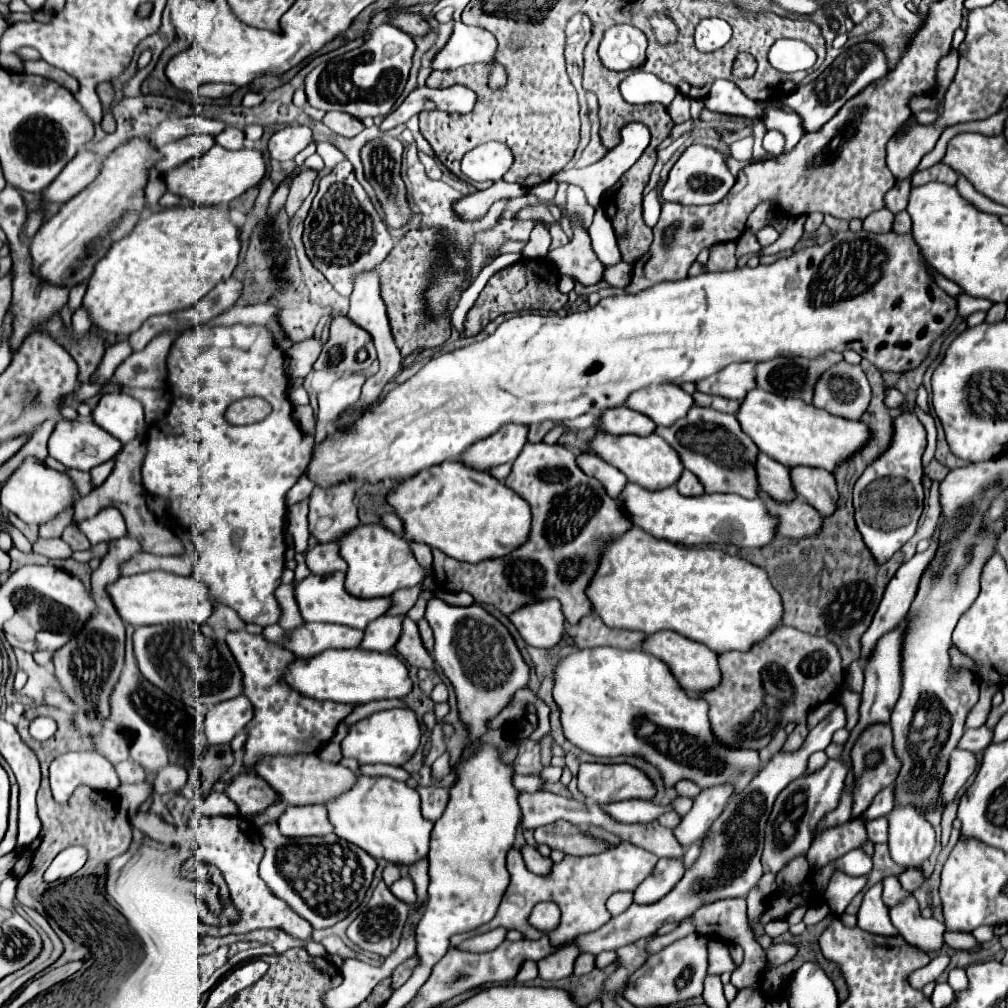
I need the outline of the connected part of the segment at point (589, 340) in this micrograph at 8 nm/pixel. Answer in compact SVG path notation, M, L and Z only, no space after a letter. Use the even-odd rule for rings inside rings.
M843 230L837 232L833 238L829 238L825 244L817 244L817 246L805 246L801 250L795 250L791 256L787 258L779 258L777 262L763 266L759 264L757 268L735 268L731 272L703 272L699 276L691 276L679 282L661 282L653 288L647 288L645 292L639 294L627 294L627 296L609 296L603 298L595 308L587 310L587 312L573 312L571 316L541 316L541 314L523 314L523 316L515 316L505 320L503 324L499 324L499 328L495 330L495 334L487 336L481 342L469 344L465 348L441 354L433 360L429 360L415 376L411 376L407 382L395 386L391 392L385 394L385 398L381 398L379 402L371 404L371 408L367 406L361 416L357 416L357 420L353 420L353 424L349 424L347 428L335 430L331 434L325 436L323 442L319 442L313 448L311 460L305 468L307 478L327 490L335 484L347 482L347 480L361 480L361 482L369 482L369 484L377 484L383 482L385 478L395 478L395 480L407 480L411 476L415 476L417 472L431 468L435 464L441 464L445 460L457 460L471 444L475 444L477 440L489 438L491 434L495 434L503 424L537 424L537 422L545 422L545 420L553 420L553 422L565 422L565 420L573 420L581 414L587 412L601 412L607 408L615 408L615 406L623 406L625 400L641 390L647 388L649 384L655 382L669 382L669 384L685 384L685 382L699 382L707 376L713 376L717 372L721 372L725 366L735 364L735 362L767 362L779 356L799 356L799 358L809 358L815 360L831 350L835 352L845 352L845 350L855 350L861 358L869 360L879 372L909 372L919 368L927 356L929 350L933 346L935 340L939 340L945 330L953 324L953 320L957 318L957 300L951 298L947 292L943 292L933 276L933 270L929 266L929 262L923 258L919 244L913 240L913 234L897 234L893 230L885 232L885 234L873 234L867 230Z

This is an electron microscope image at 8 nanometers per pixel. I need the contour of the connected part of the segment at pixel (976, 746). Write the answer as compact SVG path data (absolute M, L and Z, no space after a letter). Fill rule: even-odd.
M981 726L977 730L965 730L961 744L957 748L965 748L971 752L983 752L993 740L993 730L989 726Z

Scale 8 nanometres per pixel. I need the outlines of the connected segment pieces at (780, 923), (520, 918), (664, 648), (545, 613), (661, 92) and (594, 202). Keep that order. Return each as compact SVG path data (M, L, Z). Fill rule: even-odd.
M773 920L773 922L769 922L769 924L765 926L765 932L767 932L771 938L777 938L777 936L785 934L787 930L789 930L787 920Z
M621 842L619 848L615 848L613 852L603 852L603 854L597 854L597 856L583 856L583 858L565 856L563 862L553 864L553 872L549 876L537 876L537 874L527 870L521 852L511 848L509 856L507 856L507 868L509 868L509 874L511 874L511 882L509 882L509 888L507 888L507 892L501 900L497 916L489 924L483 924L481 928L475 928L473 932L453 936L451 944L459 946L461 942L465 942L465 940L469 940L477 934L489 932L497 926L503 926L507 930L515 928L525 938L531 938L531 940L537 940L541 936L549 936L551 944L563 944L563 942L573 940L573 936L599 930L611 918L609 910L605 908L607 898L613 892L621 892L621 890L635 892L635 888L649 876L649 872L653 872L657 860L659 858L653 856L651 852L641 850L639 846L633 846L629 842ZM539 902L555 902L561 910L561 922L551 932L541 932L541 930L537 930L535 926L529 924L531 910Z
M655 632L649 636L649 644L645 644L645 652L661 658L671 672L677 676L681 686L687 692L709 692L721 684L721 668L719 668L719 654L711 652L705 644L689 640L677 632Z
M543 600L541 604L529 604L529 608L521 608L509 616L511 622L517 626L519 634L529 646L543 648L543 650L553 650L559 646L559 642L565 636L565 616L561 612L561 604L557 600Z
M633 72L621 82L621 94L627 102L633 104L659 102L663 106L669 106L671 100L677 96L677 88L665 84L655 74Z
M627 124L623 130L621 130L621 144L617 144L617 148L611 148L607 152L607 156L603 156L599 162L583 168L583 170L561 170L559 174L553 176L557 182L569 182L569 184L579 184L583 190L585 190L585 196L587 196L587 202L593 206L593 208L599 208L601 204L601 196L607 192L612 186L614 186L621 176L639 160L641 152L647 148L649 144L649 130L643 126L643 124Z

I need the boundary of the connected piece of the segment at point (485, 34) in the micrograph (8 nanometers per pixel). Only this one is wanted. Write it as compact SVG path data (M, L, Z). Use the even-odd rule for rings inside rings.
M461 20L455 22L453 36L447 46L435 56L433 70L453 70L465 62L483 62L489 70L489 88L497 90L507 84L507 70L495 62L497 40L495 36L479 26L467 26Z

